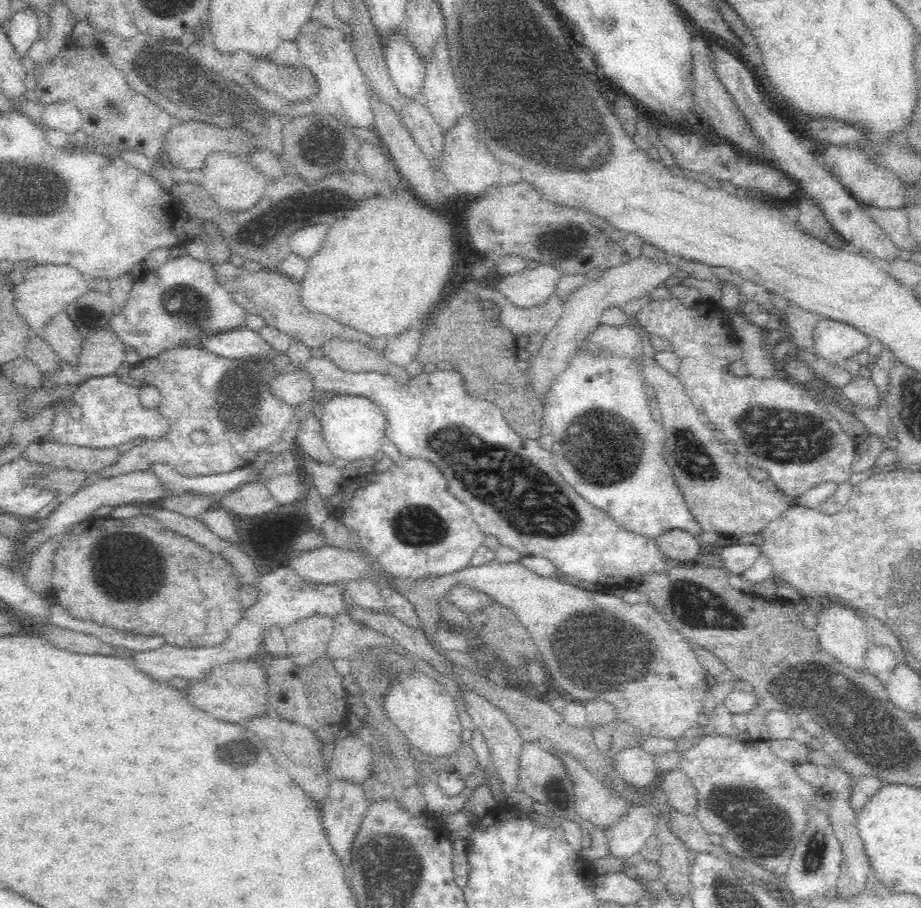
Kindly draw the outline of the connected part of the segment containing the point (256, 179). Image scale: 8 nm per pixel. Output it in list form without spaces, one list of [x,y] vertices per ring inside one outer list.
[[[224,152],[210,154],[204,162],[202,174],[204,174],[202,188],[216,200],[216,204],[221,208],[246,210],[246,208],[254,206],[264,192],[264,176],[256,168],[252,168],[248,162],[238,160],[234,156],[228,156]]]

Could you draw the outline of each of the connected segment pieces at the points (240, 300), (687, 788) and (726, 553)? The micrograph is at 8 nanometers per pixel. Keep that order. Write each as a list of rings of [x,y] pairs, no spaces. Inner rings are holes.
[[[214,265],[213,267],[216,271],[217,281],[240,306],[244,307],[244,310],[257,315],[261,323],[271,324],[282,332],[288,332],[290,336],[306,338],[302,342],[306,342],[308,348],[314,348],[314,346],[318,348],[322,344],[339,340],[338,336],[342,334],[340,330],[344,330],[344,328],[340,328],[340,324],[336,324],[332,318],[326,316],[326,332],[322,332],[322,326],[320,326],[322,318],[316,318],[300,302],[300,288],[302,286],[292,282],[292,279],[282,275],[276,268],[252,272],[236,265]]]
[[[676,768],[673,771],[663,772],[660,774],[660,778],[662,778],[662,782],[658,780],[657,783],[664,789],[674,813],[694,815],[698,808],[698,798],[696,798],[696,790],[688,775]]]
[[[736,544],[725,547],[715,547],[708,557],[722,560],[724,565],[721,568],[726,569],[728,574],[742,576],[754,564],[759,554],[759,547],[754,544]]]

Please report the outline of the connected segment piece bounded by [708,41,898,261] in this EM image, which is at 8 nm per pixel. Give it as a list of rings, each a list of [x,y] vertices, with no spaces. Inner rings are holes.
[[[708,41],[708,50],[712,56],[712,64],[718,79],[726,87],[728,94],[737,104],[740,112],[744,115],[753,133],[759,138],[763,148],[769,154],[770,159],[777,161],[777,167],[786,174],[797,179],[800,191],[815,194],[821,207],[825,210],[825,216],[831,225],[839,232],[841,241],[846,246],[859,253],[864,253],[876,261],[895,258],[898,256],[898,249],[892,244],[876,223],[864,213],[862,205],[848,191],[832,177],[825,168],[815,160],[813,152],[807,150],[802,140],[798,139],[782,118],[771,109],[769,103],[764,101],[764,94],[760,90],[756,71],[747,62],[741,62],[732,54],[729,45],[725,42]]]

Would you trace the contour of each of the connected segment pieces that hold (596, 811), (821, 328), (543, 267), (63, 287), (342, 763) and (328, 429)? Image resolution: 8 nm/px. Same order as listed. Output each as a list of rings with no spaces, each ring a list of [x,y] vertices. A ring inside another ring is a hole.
[[[559,755],[575,783],[576,813],[579,822],[589,820],[599,827],[613,827],[632,804],[616,791],[602,789],[600,781],[594,780],[592,774],[574,759],[570,759],[568,755]]]
[[[819,317],[817,324],[815,325],[815,329],[813,332],[813,341],[814,341],[814,354],[818,358],[826,358],[828,360],[828,365],[832,365],[832,362],[836,360],[841,360],[841,365],[844,363],[844,358],[850,358],[850,356],[854,357],[854,354],[858,354],[858,352],[864,351],[866,346],[869,346],[869,336],[860,332],[855,325],[850,326],[847,322],[842,322],[840,320],[829,319],[826,317]]]
[[[540,264],[534,269],[526,267],[512,276],[502,277],[498,290],[514,306],[528,310],[545,305],[564,275],[563,270],[551,264]]]
[[[36,265],[36,268],[23,268],[22,282],[12,290],[14,294],[14,312],[24,320],[25,326],[30,331],[41,331],[46,320],[60,312],[67,305],[72,304],[79,296],[82,296],[89,288],[96,288],[102,292],[108,292],[108,282],[94,279],[87,281],[76,269],[70,265]]]
[[[344,732],[332,744],[332,778],[361,783],[370,774],[371,748],[356,732]]]
[[[331,394],[322,401],[322,416],[320,416],[321,432],[324,442],[330,454],[338,462],[341,459],[346,461],[368,462],[372,454],[380,450],[386,430],[385,416],[382,416],[380,408],[364,400],[362,396],[350,394]],[[368,456],[368,458],[366,458]]]

